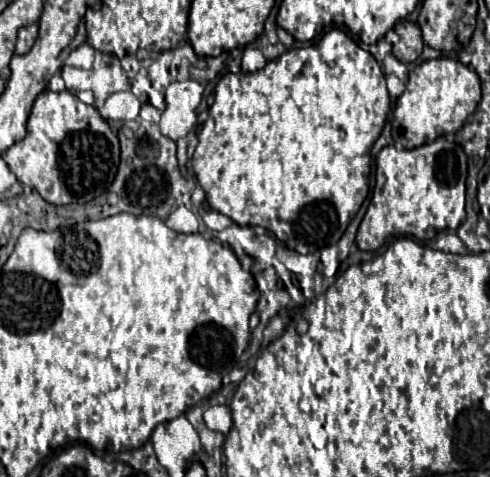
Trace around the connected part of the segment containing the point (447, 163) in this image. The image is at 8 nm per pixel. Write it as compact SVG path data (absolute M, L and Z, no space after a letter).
M437 138L435 142L413 150L385 146L375 160L375 188L371 204L359 224L355 240L359 250L377 250L391 234L431 240L437 232L457 230L465 220L465 180L467 156L455 142Z

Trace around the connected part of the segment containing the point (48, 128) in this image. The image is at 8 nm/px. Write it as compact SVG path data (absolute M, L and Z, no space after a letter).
M45 90L37 96L29 122L27 122L27 136L21 142L15 142L11 148L3 152L3 160L11 168L11 172L17 176L17 180L31 190L39 192L39 196L49 204L87 204L91 198L97 198L107 190L117 174L119 166L119 138L107 124L107 120L101 118L95 106L83 104L75 94L69 90L63 92L51 92Z

